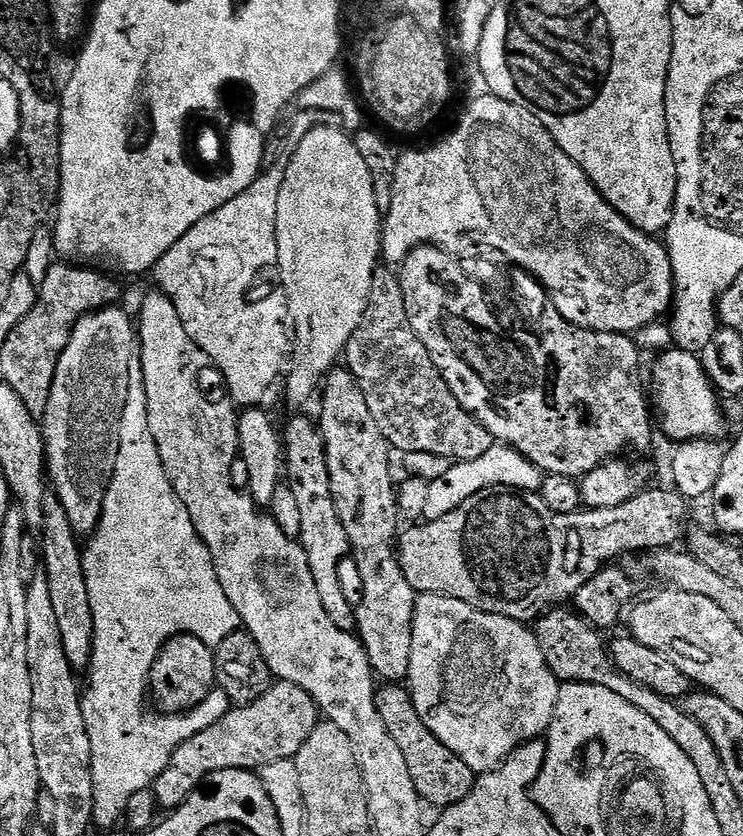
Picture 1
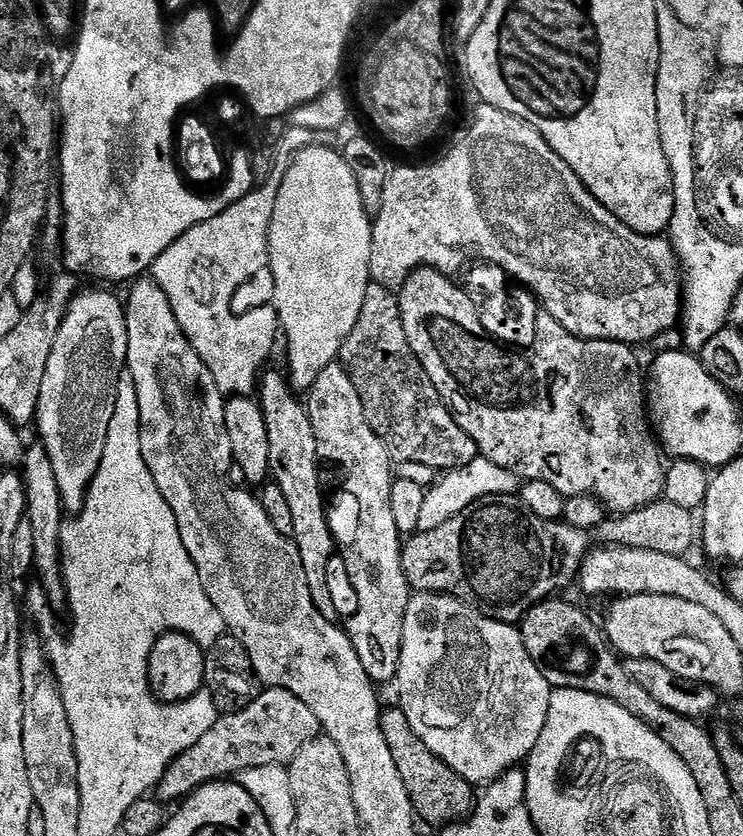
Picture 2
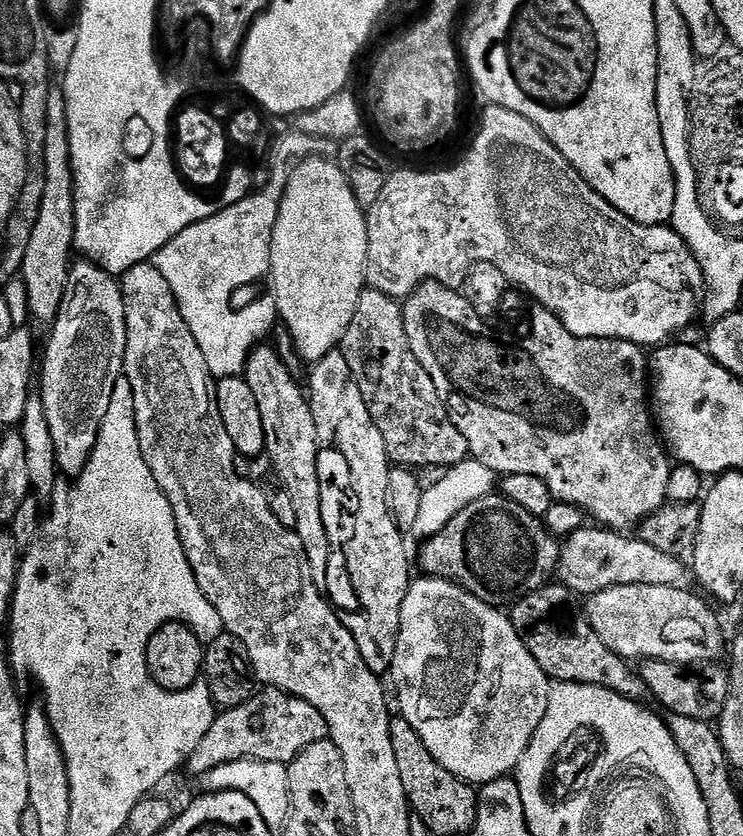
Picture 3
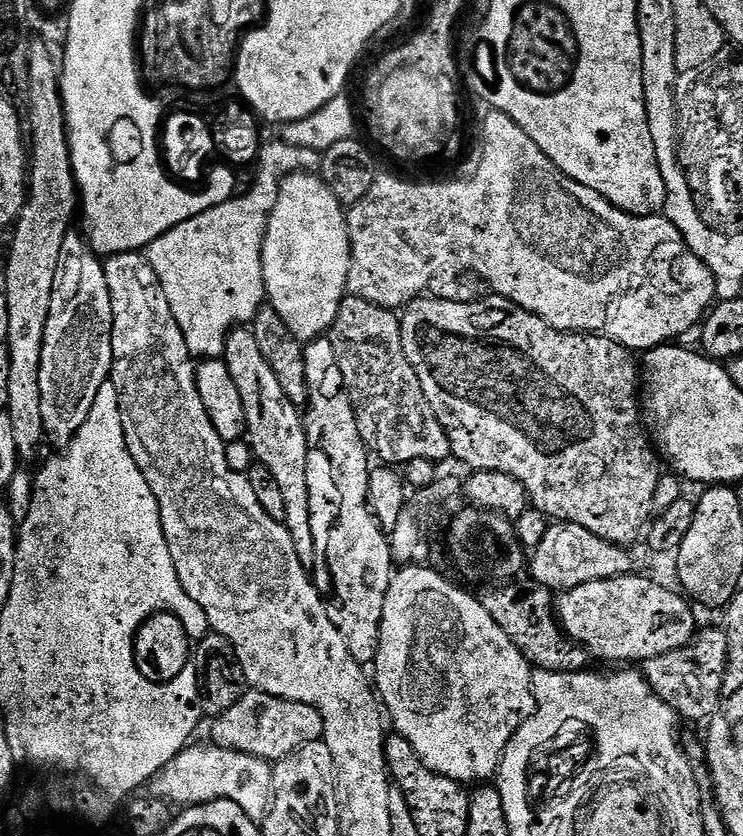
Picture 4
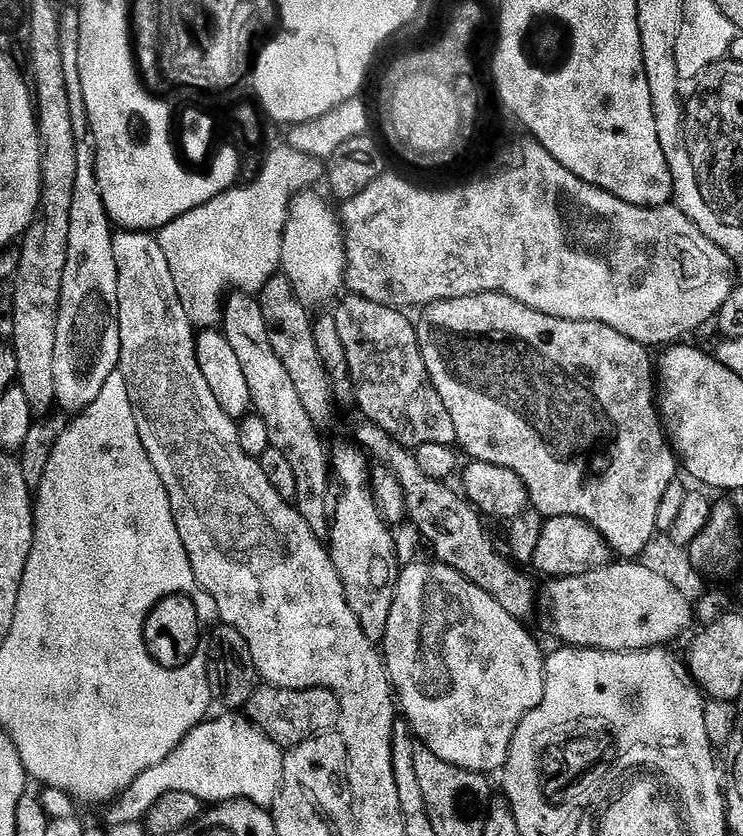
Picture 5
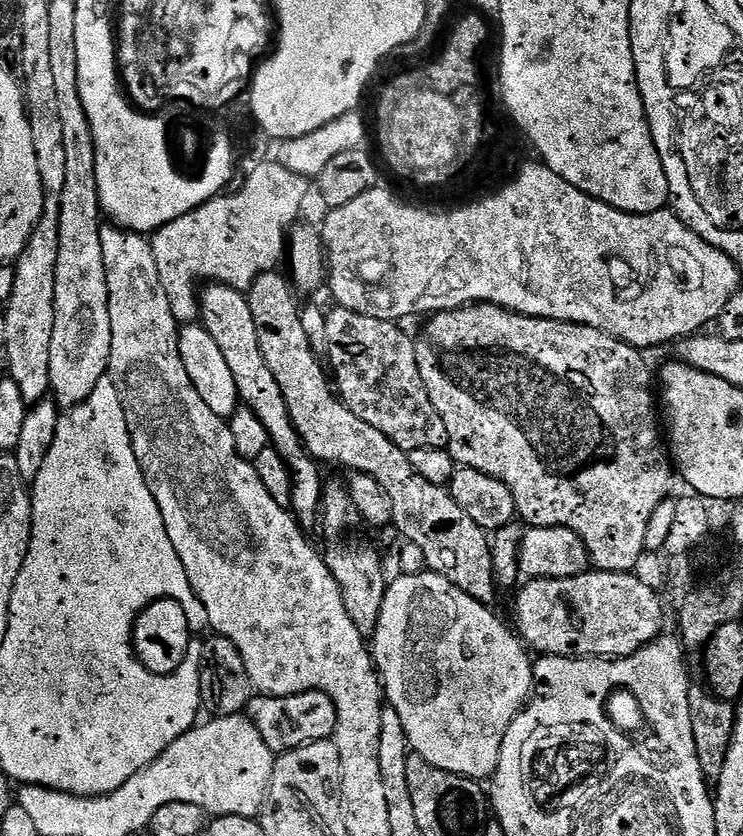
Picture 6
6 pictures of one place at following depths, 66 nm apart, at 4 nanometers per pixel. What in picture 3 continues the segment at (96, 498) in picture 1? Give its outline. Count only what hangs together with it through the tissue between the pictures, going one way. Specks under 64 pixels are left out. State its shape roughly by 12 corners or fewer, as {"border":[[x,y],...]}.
{"border":[[83,258],[42,348],[56,466],[82,474],[124,371],[117,277]]}

